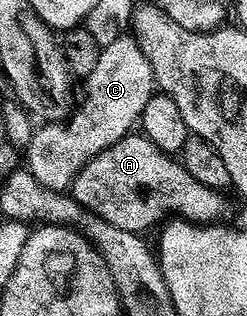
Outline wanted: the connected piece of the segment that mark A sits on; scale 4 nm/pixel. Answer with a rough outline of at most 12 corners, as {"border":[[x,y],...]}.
{"border":[[141,133],[91,158],[69,193],[135,234],[171,212],[213,223],[224,196]]}

